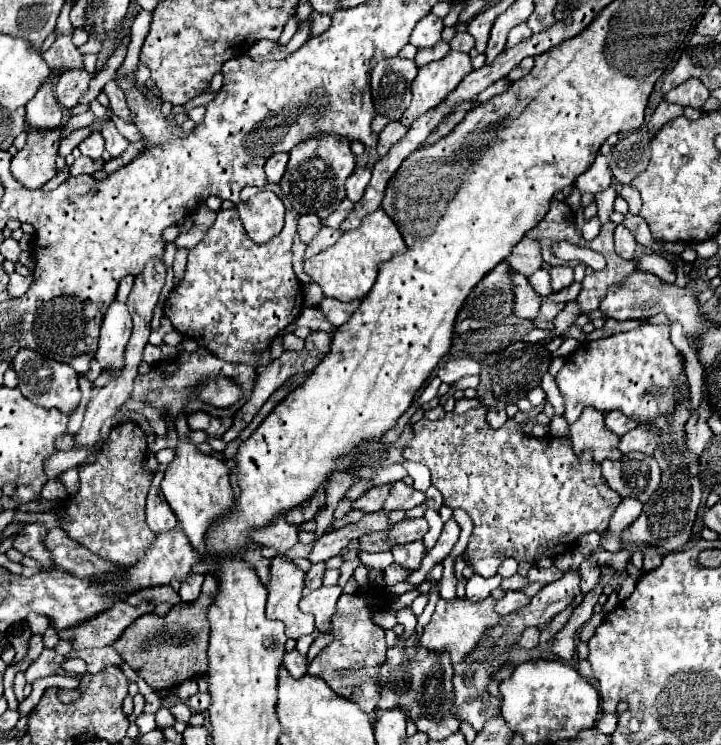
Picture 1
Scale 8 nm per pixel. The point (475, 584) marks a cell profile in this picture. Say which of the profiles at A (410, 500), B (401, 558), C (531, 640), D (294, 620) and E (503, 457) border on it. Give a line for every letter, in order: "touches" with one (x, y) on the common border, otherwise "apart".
A: apart
B: apart
C: apart
D: apart
E: touches (484, 576)

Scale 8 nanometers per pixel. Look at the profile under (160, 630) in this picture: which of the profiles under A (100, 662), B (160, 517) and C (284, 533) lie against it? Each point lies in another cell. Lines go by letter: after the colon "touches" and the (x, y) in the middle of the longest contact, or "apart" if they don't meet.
A: touches (118, 653)
B: apart
C: apart

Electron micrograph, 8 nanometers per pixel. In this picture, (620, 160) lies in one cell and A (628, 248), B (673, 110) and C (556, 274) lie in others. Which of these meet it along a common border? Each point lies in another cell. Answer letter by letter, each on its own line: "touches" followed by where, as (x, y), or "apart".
A: apart
B: touches (647, 131)
C: apart

